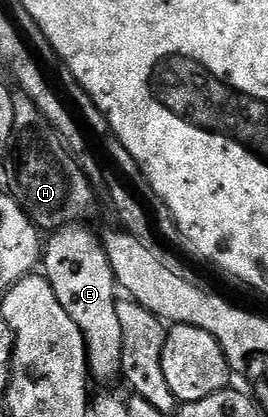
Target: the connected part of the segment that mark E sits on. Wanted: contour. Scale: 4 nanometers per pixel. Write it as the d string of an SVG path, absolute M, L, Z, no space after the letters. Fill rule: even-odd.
M83 226L57 229L40 252L40 268L50 284L56 302L75 323L84 345L84 364L98 380L119 379L122 358L122 331L116 318L116 285L110 264L95 238Z

